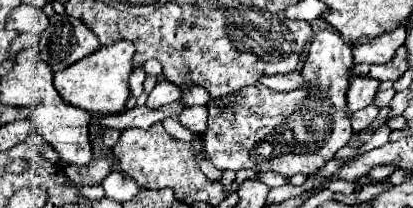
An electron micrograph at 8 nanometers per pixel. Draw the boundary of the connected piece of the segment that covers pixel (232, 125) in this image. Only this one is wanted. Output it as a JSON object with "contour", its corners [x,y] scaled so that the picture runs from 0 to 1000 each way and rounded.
{"contour":[[[772,149],[758,178],[729,341],[743,399],[729,428],[671,447],[622,399],[569,447],[593,466],[579,514],[501,505],[506,611],[492,639],[501,764],[525,813],[613,813],[622,832],[666,822],[690,851],[719,832],[758,841],[801,774],[855,649],[845,563],[831,553],[835,438],[845,418],[840,322],[850,313],[850,216],[831,197],[816,149]]]}

